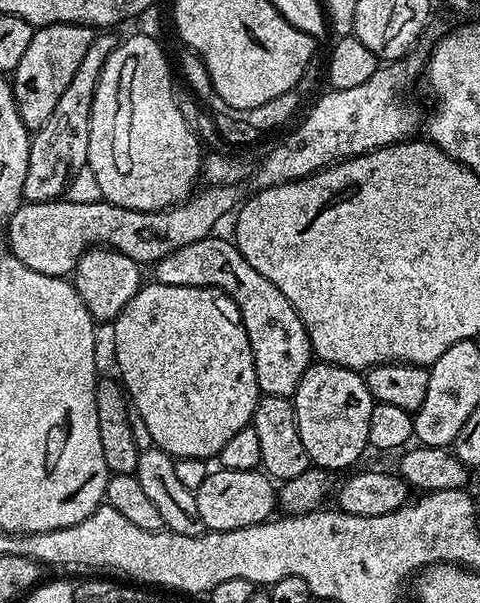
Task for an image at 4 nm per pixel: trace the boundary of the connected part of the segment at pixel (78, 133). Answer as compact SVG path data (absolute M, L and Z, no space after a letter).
M104 31L101 35L93 36L90 43L90 51L82 58L82 63L78 71L74 71L74 79L70 79L70 87L58 95L58 104L55 105L50 119L42 123L40 128L31 134L30 159L26 167L26 183L24 184L24 201L55 201L65 196L68 184L74 179L74 175L79 169L85 168L88 164L88 148L90 147L90 111L94 103L94 91L98 87L98 79L102 75L102 67L106 59L116 49L117 38L112 38L111 32Z

